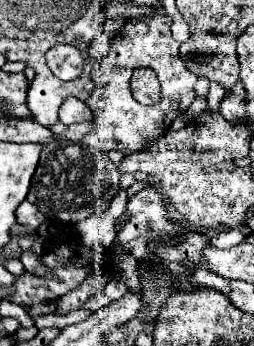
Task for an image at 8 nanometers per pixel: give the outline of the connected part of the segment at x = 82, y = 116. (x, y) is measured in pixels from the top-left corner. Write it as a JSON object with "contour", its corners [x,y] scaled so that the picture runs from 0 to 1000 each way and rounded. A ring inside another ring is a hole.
{"contour":[[[299,280],[252,286],[252,298],[236,309],[236,355],[283,361],[283,355],[323,355],[323,350],[354,350],[354,344],[370,344],[370,332],[331,292],[315,292]]]}

